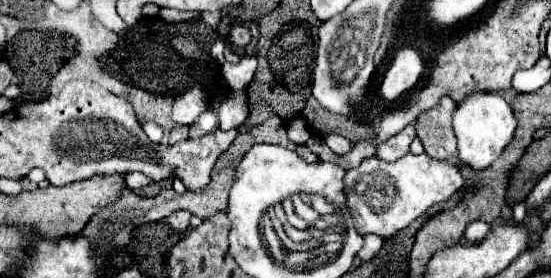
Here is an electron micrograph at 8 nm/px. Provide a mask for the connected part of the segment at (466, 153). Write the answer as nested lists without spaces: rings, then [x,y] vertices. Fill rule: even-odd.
[[[489,92],[471,94],[463,104],[457,106],[453,114],[453,130],[459,142],[459,160],[473,170],[489,168],[501,156],[505,146],[513,140],[515,128],[517,118],[503,96]]]

